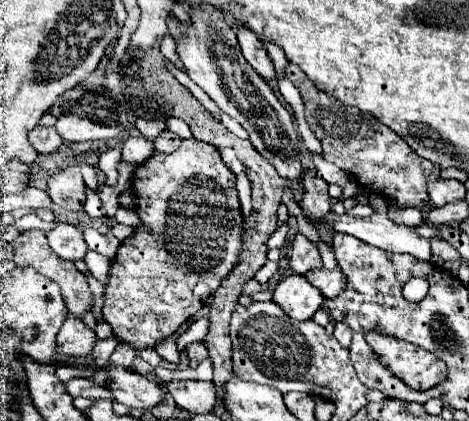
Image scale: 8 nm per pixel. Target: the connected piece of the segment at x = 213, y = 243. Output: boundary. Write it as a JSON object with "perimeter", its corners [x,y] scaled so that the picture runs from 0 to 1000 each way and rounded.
{"perimeter":[[[394,328],[369,366],[335,361],[292,394],[279,447],[301,537],[262,570],[249,608],[241,613],[220,727],[220,751],[258,812],[275,812],[288,831],[313,822],[326,827],[335,812],[365,798],[424,732],[433,732],[441,708],[497,646],[522,565],[501,428],[501,413],[471,380],[467,356],[420,328]]]}

